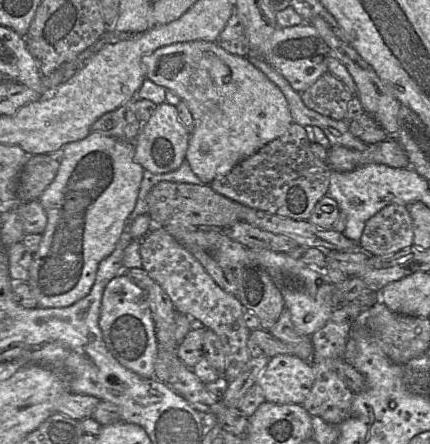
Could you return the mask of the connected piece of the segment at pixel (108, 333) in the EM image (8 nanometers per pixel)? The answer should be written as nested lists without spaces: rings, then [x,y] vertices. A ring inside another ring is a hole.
[[[124,273],[115,276],[105,287],[99,326],[107,349],[121,365],[143,378],[154,378],[157,339],[148,295]]]

